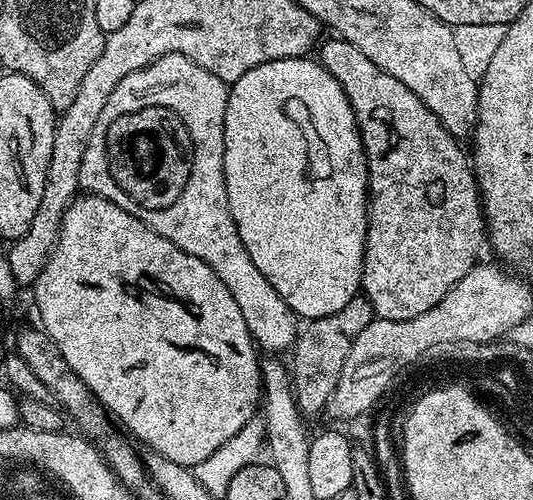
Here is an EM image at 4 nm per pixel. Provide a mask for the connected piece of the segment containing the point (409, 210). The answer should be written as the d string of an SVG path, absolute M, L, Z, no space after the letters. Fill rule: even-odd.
M340 39L332 40L320 42L319 60L324 69L331 71L331 75L335 75L335 79L339 79L339 85L343 87L343 91L351 103L351 111L357 120L357 130L365 148L367 171L369 172L369 226L365 240L365 258L361 268L363 296L369 300L374 314L380 320L415 319L415 315L423 315L423 311L431 311L431 307L435 307L435 303L439 303L439 299L443 299L443 295L447 295L447 291L451 291L455 287L455 283L459 283L459 279L463 279L463 275L467 275L467 271L471 271L474 265L478 264L480 257L477 256L480 255L481 248L486 248L487 226L481 207L481 198L477 191L477 179L466 150L465 153L461 150L462 142L445 130L443 123L430 111L427 103L423 103L423 99L415 96L408 87L403 87L403 83L399 83L399 79L395 79L392 75L387 75L387 71L375 67L375 63L371 63L371 59L367 59L367 55L363 55L363 51L359 51L359 47Z

